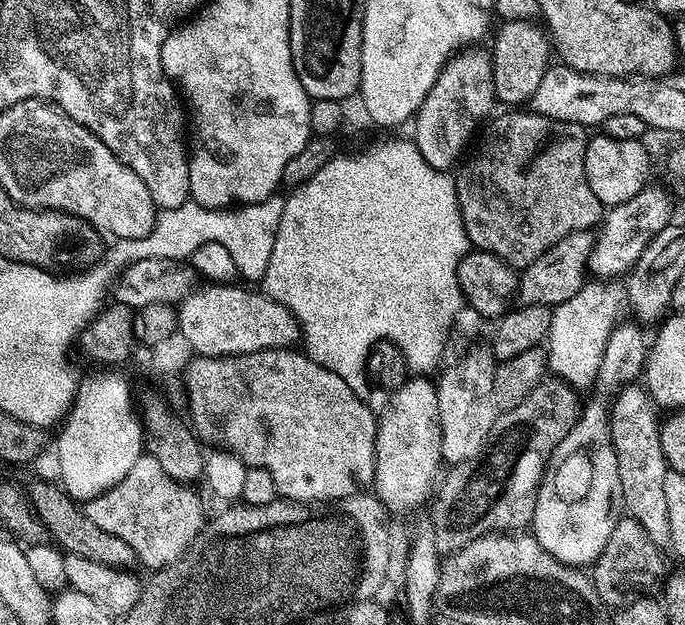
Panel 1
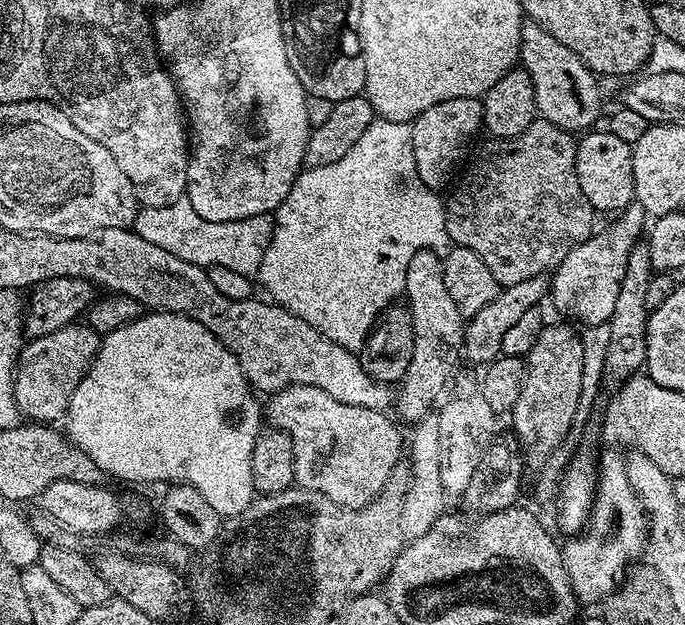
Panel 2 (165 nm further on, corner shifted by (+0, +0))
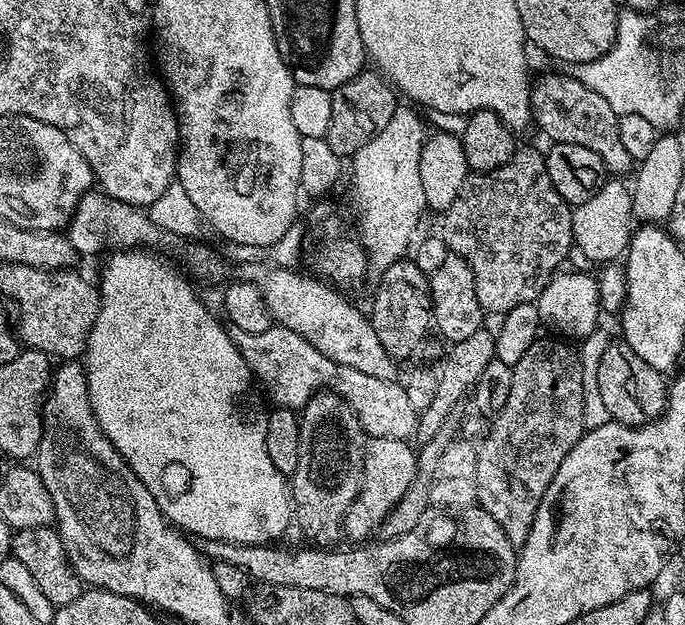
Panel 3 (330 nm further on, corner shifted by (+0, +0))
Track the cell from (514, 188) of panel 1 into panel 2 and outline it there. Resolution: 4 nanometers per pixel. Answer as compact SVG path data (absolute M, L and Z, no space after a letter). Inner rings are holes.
M537 118L514 138L488 138L485 141L472 165L465 170L460 185L453 190L452 197L447 197L444 210L446 230L453 245L474 250L474 254L486 262L496 281L509 288L514 282L526 282L526 278L551 273L570 251L593 236L594 209L590 202L586 202L582 186L578 186L577 137L573 133Z

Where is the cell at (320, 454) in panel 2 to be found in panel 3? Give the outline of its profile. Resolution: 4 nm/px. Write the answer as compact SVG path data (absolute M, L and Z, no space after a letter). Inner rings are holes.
M371 437L364 446L364 484L354 498L350 510L344 519L342 529L349 541L364 542L372 531L379 529L393 510L398 506L402 494L410 490L416 477L417 453L412 453L411 443L398 438Z

